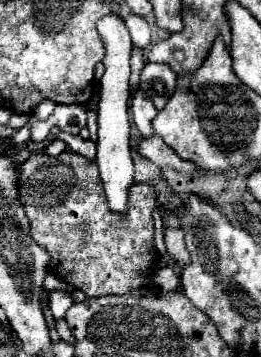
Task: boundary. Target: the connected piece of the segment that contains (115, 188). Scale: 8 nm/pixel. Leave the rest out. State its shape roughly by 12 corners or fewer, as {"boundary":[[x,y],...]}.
{"boundary":[[121,16],[99,20],[105,44],[97,166],[113,212],[133,184],[131,38]]}

